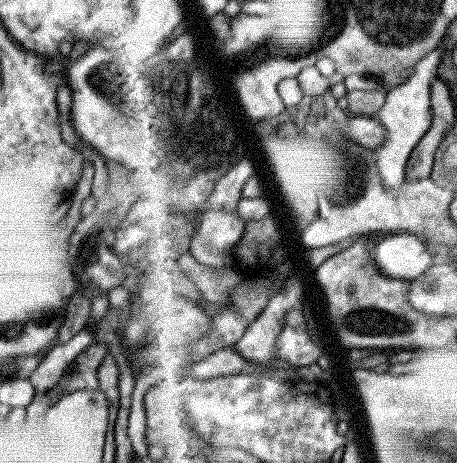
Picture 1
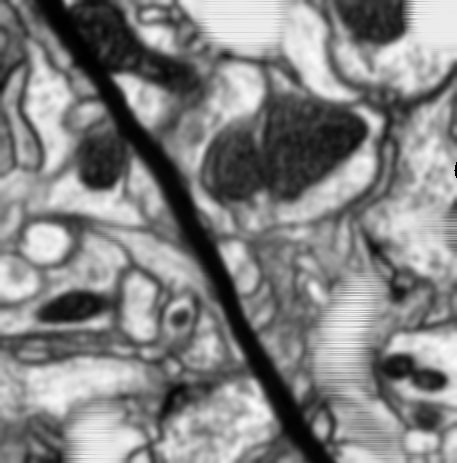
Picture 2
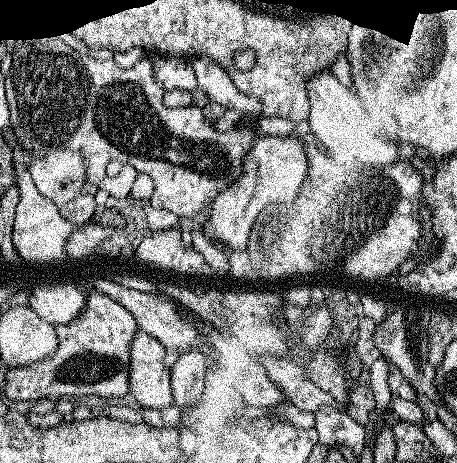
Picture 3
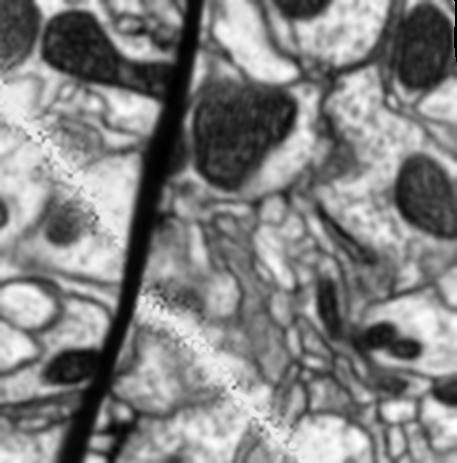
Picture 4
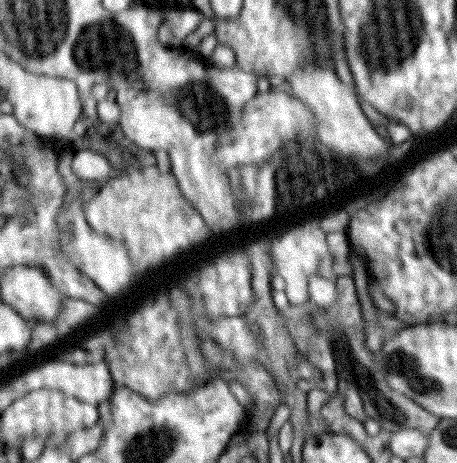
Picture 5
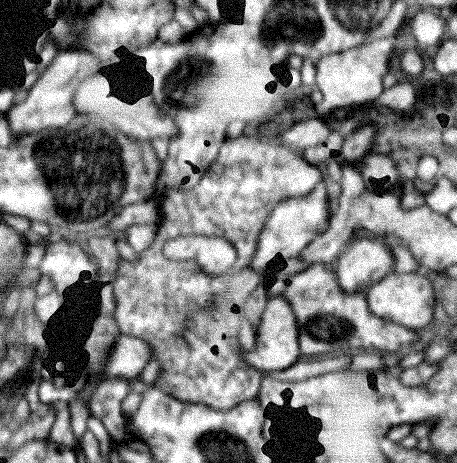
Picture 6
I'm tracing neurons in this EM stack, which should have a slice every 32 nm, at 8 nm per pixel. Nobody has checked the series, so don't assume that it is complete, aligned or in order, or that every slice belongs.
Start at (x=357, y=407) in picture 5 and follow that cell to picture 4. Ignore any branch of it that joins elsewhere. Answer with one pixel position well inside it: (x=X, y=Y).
(x=342, y=371)

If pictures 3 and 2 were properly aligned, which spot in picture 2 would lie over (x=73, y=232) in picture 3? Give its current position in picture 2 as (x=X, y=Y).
(x=84, y=103)

